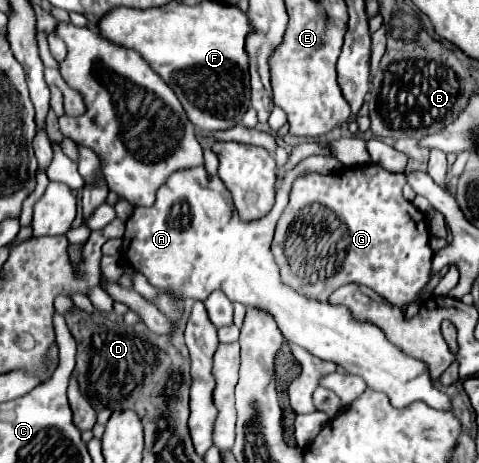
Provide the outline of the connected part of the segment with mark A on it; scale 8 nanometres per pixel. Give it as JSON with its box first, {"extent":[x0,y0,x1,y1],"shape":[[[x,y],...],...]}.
{"extent":[123,157,451,411],"shape":[[[309,157],[301,161],[279,185],[279,197],[271,213],[249,223],[239,219],[231,193],[223,181],[209,175],[203,165],[175,171],[157,191],[155,205],[149,209],[135,209],[127,219],[123,253],[126,253],[131,267],[135,265],[151,285],[171,289],[185,299],[203,301],[213,291],[221,289],[231,301],[269,311],[285,339],[305,347],[319,359],[341,365],[347,373],[363,377],[369,389],[389,395],[395,407],[423,401],[433,409],[451,411],[449,397],[433,387],[427,367],[391,345],[379,327],[351,319],[345,307],[309,301],[305,295],[299,295],[281,283],[279,267],[271,255],[271,241],[275,223],[287,205],[291,183],[301,171],[333,173],[337,169],[341,169],[337,159]]]}

